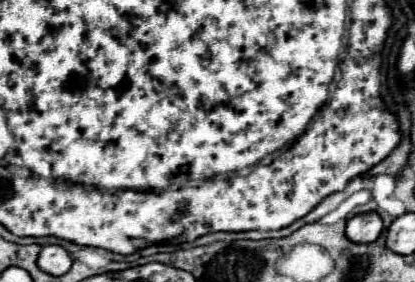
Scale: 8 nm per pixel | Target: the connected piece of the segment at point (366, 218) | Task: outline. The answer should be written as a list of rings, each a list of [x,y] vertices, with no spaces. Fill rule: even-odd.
[[[375,211],[359,213],[347,221],[347,237],[353,243],[371,243],[383,231],[383,221]]]

